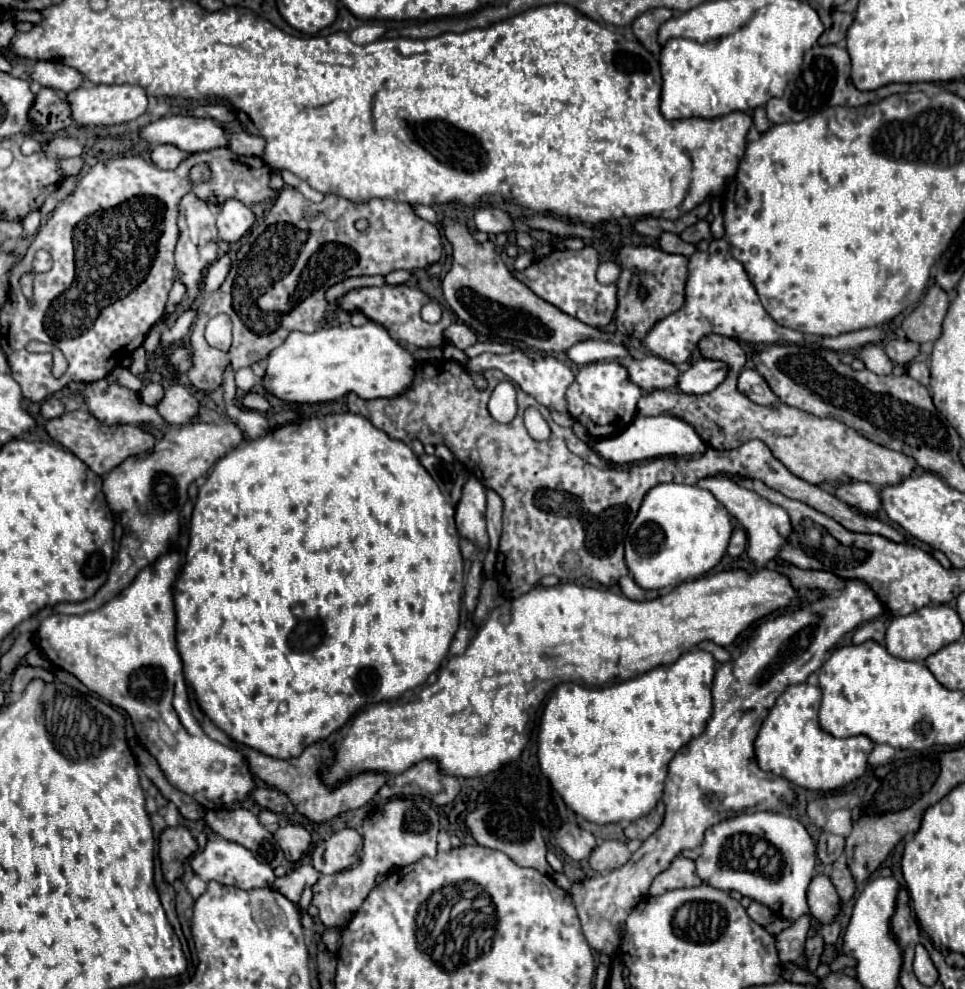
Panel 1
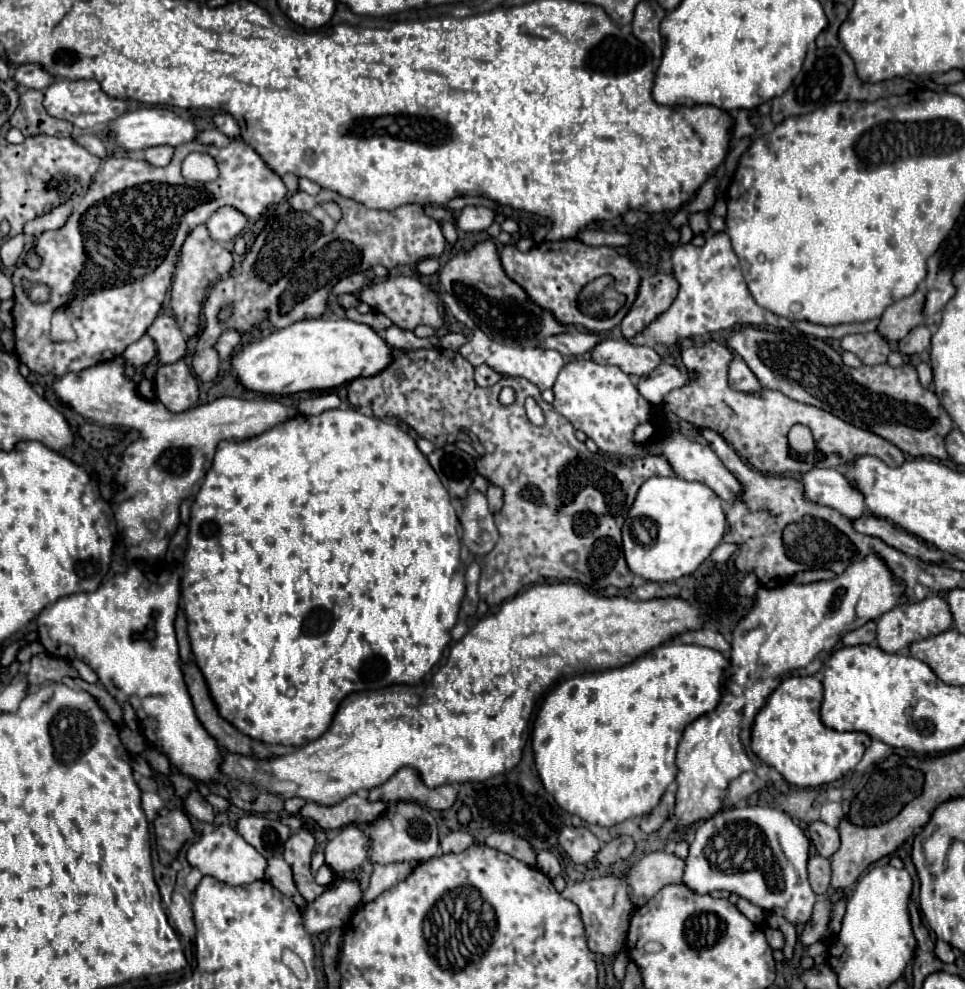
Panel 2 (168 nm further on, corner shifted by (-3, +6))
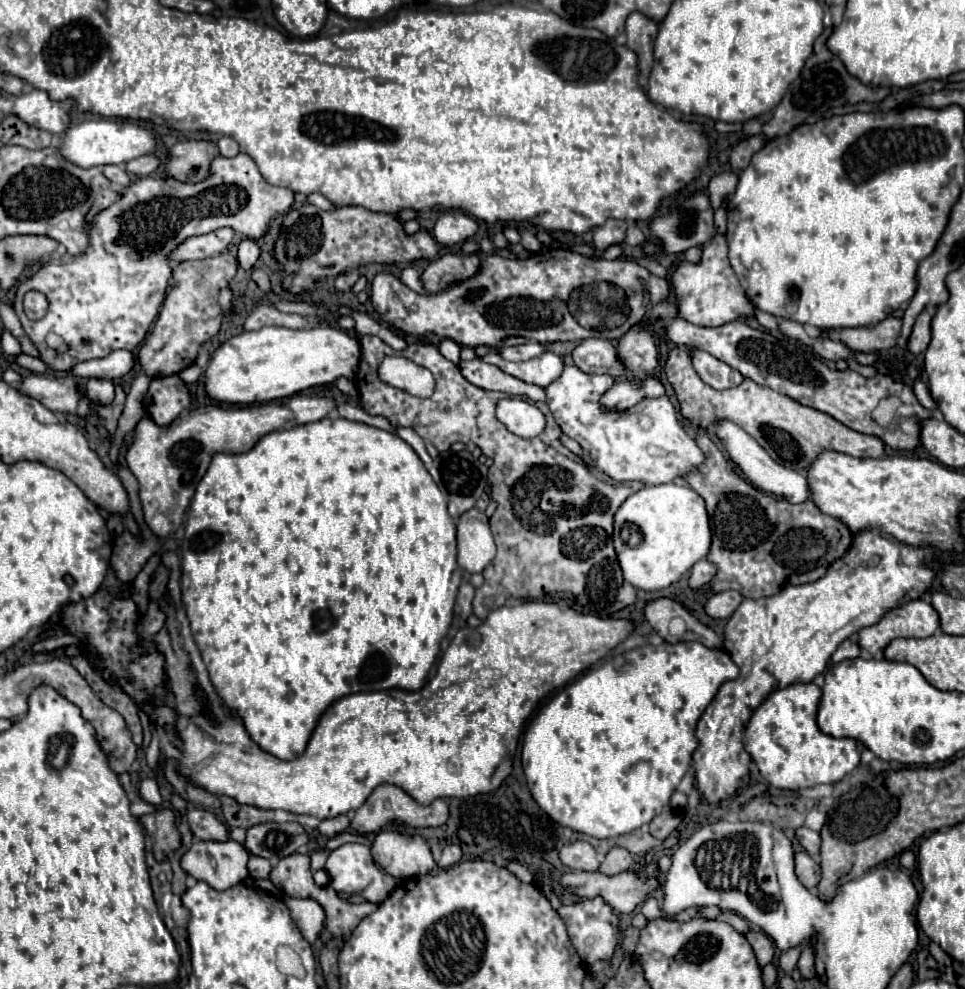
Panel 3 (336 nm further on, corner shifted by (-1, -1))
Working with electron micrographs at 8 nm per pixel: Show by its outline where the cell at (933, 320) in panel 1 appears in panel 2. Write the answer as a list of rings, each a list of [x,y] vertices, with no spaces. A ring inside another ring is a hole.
[[[920,287],[914,295],[904,297],[890,305],[878,323],[878,333],[886,341],[900,341],[904,339],[914,327],[924,325],[924,315],[922,315],[922,303],[924,303],[924,289]]]

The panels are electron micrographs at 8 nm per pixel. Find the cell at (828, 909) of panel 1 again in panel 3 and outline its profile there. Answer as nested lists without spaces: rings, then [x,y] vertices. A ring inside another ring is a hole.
[[[798,852],[796,854],[796,876],[808,890],[816,890],[816,886],[820,882],[820,864],[818,864],[818,860],[808,856],[806,852]]]

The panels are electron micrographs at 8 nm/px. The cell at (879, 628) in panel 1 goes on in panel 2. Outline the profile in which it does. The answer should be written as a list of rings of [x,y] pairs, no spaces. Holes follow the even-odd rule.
[[[868,621],[868,623],[864,623],[862,627],[846,633],[846,635],[842,637],[842,643],[844,643],[846,647],[862,645],[862,643],[874,645],[874,643],[876,643],[876,623],[874,623],[874,621]]]

